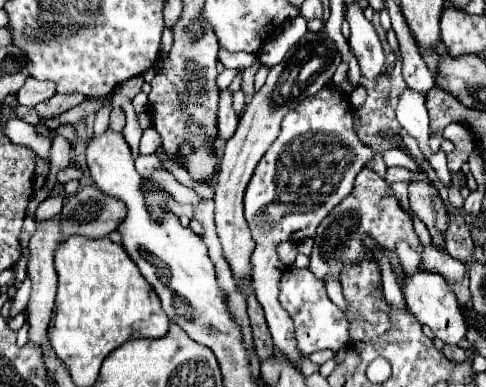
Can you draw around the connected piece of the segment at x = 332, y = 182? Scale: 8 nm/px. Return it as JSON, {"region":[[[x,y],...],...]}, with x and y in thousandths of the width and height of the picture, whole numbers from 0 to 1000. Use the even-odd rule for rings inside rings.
{"region":[[[665,225],[582,302],[566,370],[558,370],[508,478],[500,509],[504,566],[525,618],[525,649],[516,654],[516,747],[541,788],[566,902],[611,943],[623,917],[611,907],[603,829],[574,783],[582,680],[570,659],[570,633],[578,623],[615,628],[628,615],[646,615],[656,576],[726,494],[730,452],[755,432],[767,406],[772,390],[726,339],[714,251],[689,225]]]}

